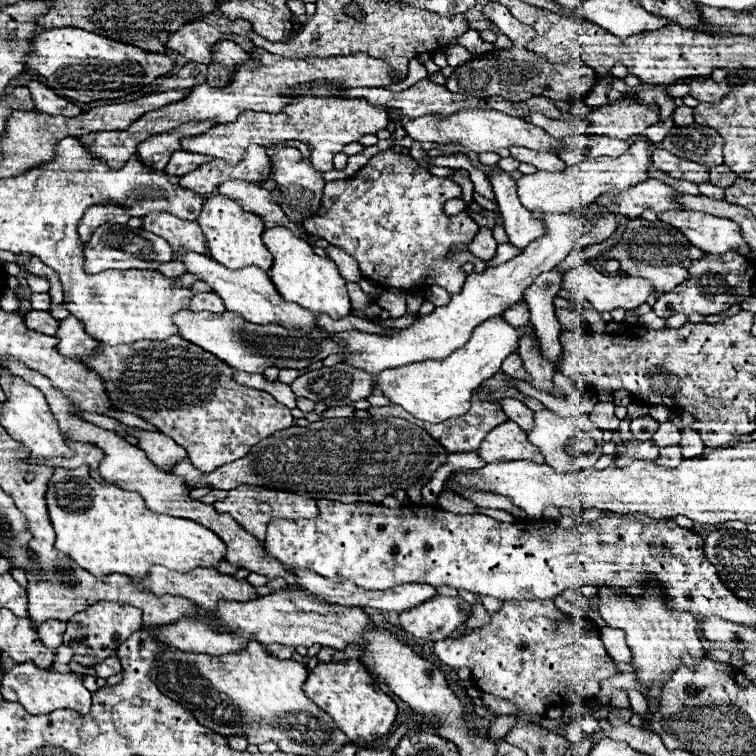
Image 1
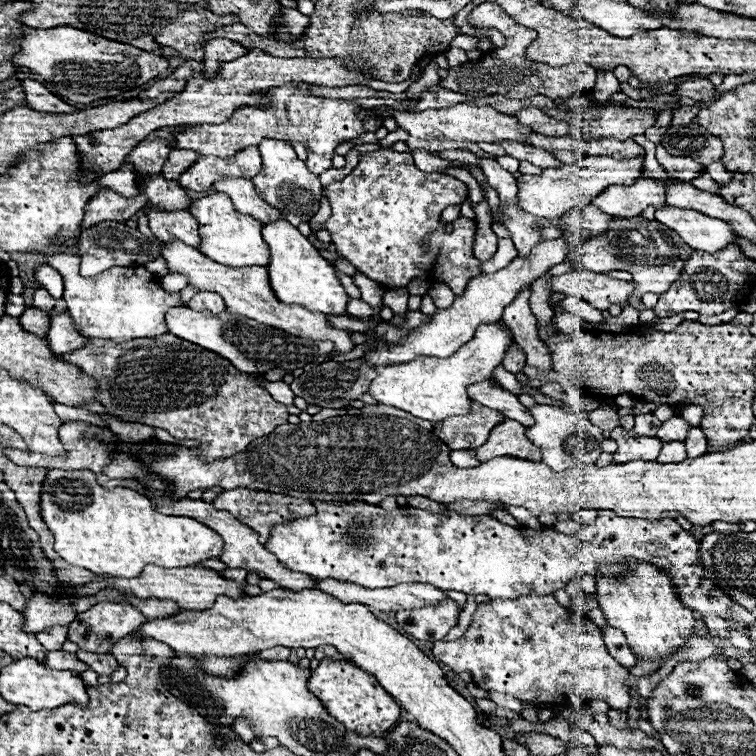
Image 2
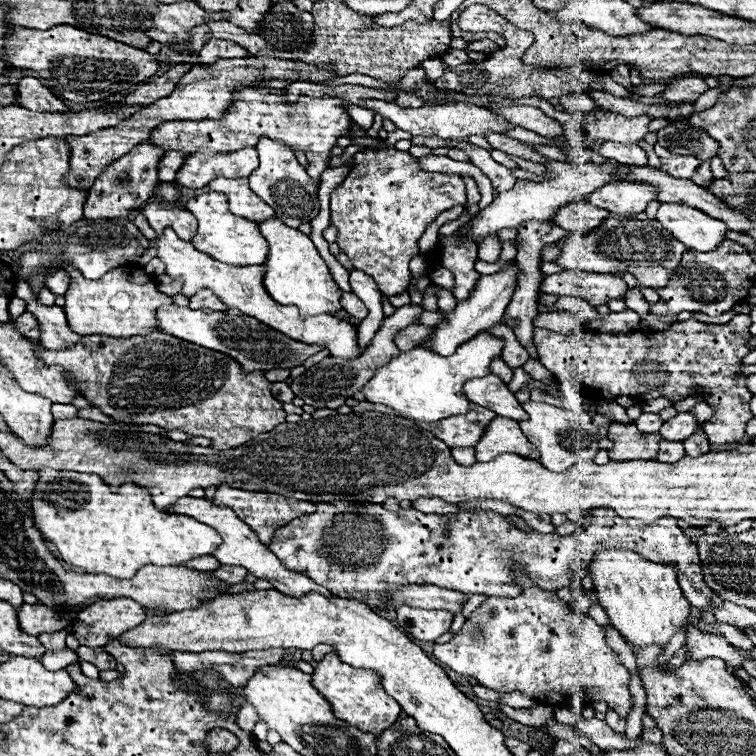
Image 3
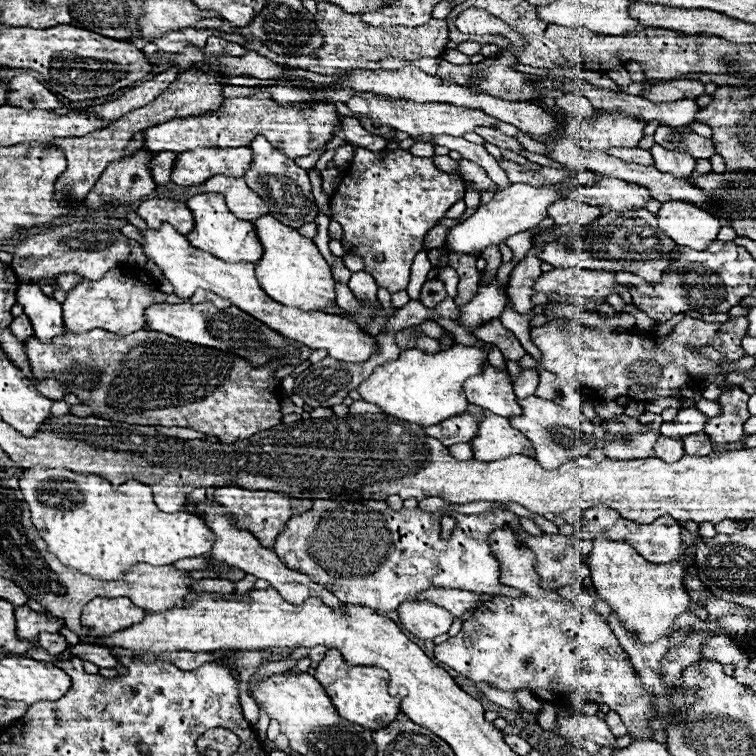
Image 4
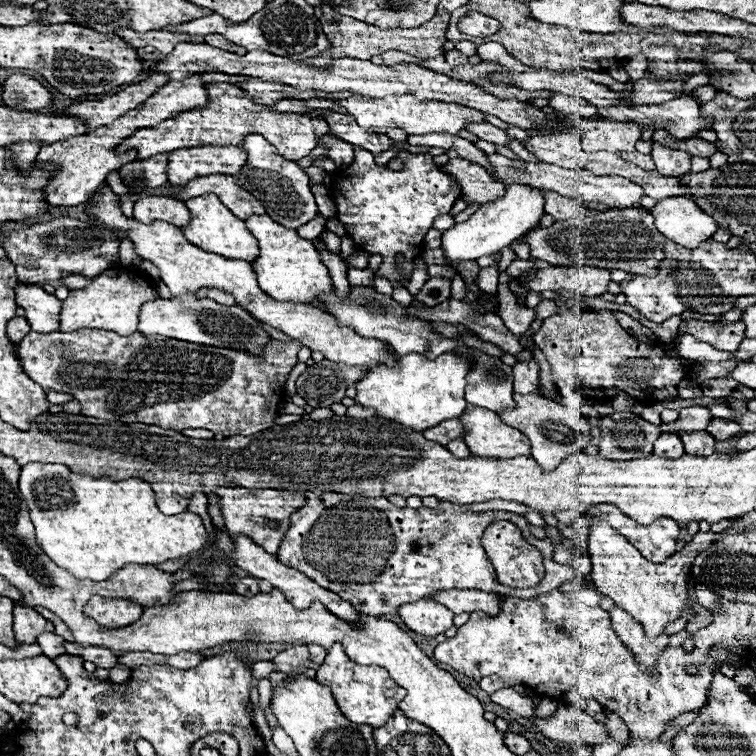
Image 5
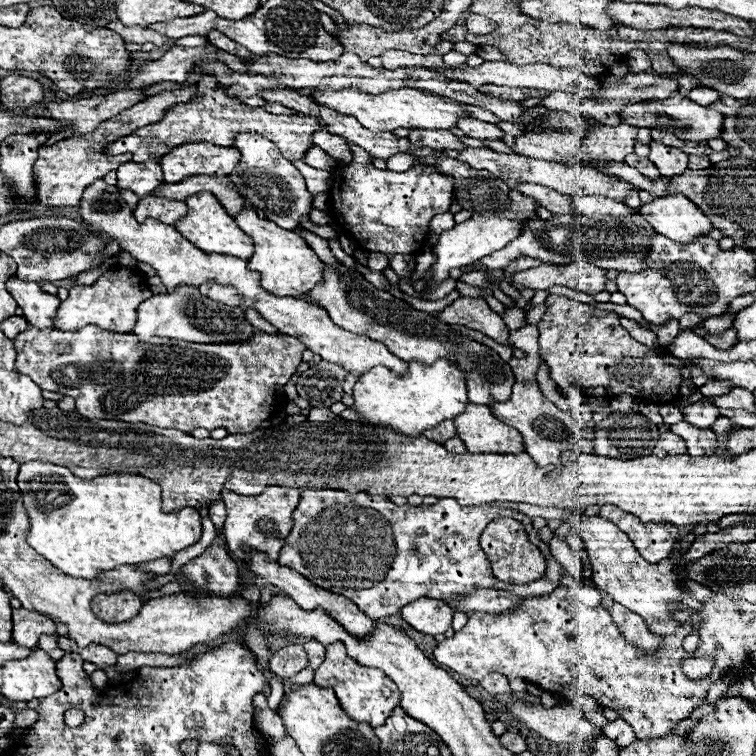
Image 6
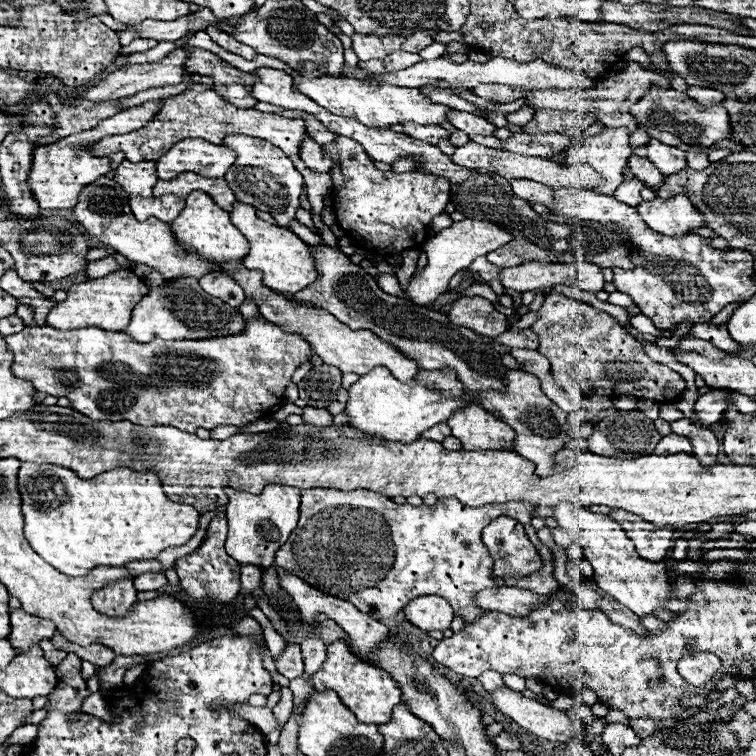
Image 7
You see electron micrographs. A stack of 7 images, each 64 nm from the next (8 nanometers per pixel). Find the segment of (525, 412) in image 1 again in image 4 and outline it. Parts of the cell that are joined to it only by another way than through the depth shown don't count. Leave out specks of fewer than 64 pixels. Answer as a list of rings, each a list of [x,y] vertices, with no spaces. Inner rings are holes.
[[[488,362],[482,366],[482,374],[476,374],[464,382],[464,392],[470,404],[490,410],[498,416],[508,418],[522,412],[516,404],[510,374],[494,368]]]

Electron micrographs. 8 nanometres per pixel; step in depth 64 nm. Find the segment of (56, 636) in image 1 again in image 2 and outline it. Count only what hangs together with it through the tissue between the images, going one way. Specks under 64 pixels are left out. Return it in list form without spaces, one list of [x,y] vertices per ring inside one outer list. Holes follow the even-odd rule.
[[[50,628],[48,632],[40,632],[38,640],[46,650],[62,650],[68,628]]]

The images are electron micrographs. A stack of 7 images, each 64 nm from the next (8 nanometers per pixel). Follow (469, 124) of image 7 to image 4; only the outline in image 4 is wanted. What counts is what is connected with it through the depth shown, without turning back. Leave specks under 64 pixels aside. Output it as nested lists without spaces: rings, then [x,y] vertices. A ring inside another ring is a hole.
[[[480,126],[480,128],[476,128],[476,134],[480,134],[486,142],[490,142],[490,144],[494,144],[498,148],[508,148],[512,152],[520,152],[520,148],[522,148],[516,138],[506,136],[500,130],[496,130],[496,128],[484,128],[484,126]]]

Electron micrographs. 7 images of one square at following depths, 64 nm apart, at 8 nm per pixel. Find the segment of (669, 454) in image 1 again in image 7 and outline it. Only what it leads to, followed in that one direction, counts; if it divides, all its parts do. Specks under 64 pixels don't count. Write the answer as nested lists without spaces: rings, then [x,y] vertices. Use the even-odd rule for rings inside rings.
[[[668,434],[656,444],[654,452],[660,452],[660,456],[668,456],[668,452],[688,452],[688,454],[692,454],[692,444],[690,444],[690,438],[686,438],[686,436]]]

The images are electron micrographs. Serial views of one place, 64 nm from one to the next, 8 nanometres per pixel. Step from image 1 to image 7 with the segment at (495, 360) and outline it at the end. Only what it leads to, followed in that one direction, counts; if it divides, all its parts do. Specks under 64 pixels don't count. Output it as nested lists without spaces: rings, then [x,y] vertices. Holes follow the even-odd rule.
[[[372,368],[372,372],[360,376],[360,380],[350,386],[350,398],[344,412],[348,414],[348,426],[352,424],[352,428],[364,432],[366,436],[410,444],[412,440],[418,440],[424,430],[446,422],[454,410],[468,406],[464,404],[462,388],[464,386],[460,380],[456,380],[454,372],[420,370],[416,382],[404,384],[396,380],[386,368]],[[424,382],[432,384],[432,388]]]

